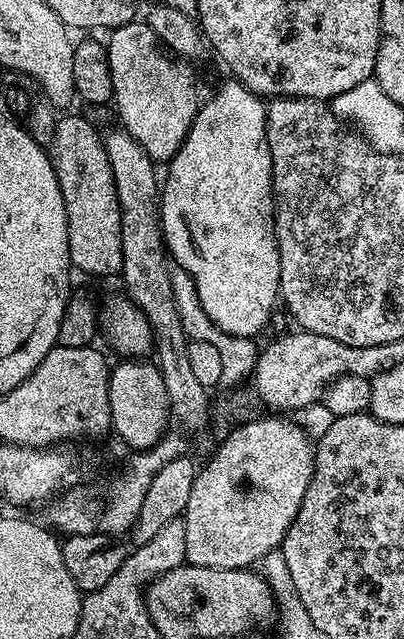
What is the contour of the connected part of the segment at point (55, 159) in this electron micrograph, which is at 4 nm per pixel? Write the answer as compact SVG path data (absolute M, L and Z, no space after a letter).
M62 117L54 125L54 146L49 146L50 162L56 171L56 179L60 183L60 191L64 195L64 211L68 219L68 251L70 252L70 264L75 270L78 269L82 273L91 273L94 277L110 277L119 272L122 267L122 209L118 205L118 196L116 195L116 183L112 175L112 167L108 163L108 155L103 138L98 137L98 133L94 130L94 125L90 121L85 121L82 117Z

